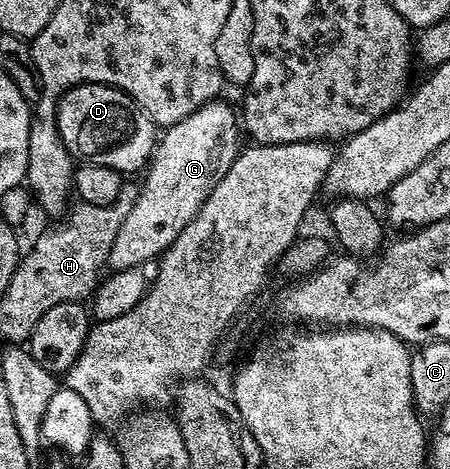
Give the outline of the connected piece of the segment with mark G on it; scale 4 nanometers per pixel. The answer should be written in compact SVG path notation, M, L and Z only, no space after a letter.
M212 101L201 105L201 109L189 113L189 117L177 121L158 136L155 150L145 169L147 176L143 179L143 188L140 189L139 196L134 196L129 213L125 213L125 221L121 221L121 229L117 229L117 237L113 237L113 249L109 249L107 258L107 267L112 272L143 267L151 258L152 262L162 255L169 245L173 245L177 233L181 233L189 221L193 221L197 209L205 205L209 193L213 193L221 177L225 177L229 165L233 165L235 156L241 150L241 127L237 122L236 108L234 111L229 104L223 102Z

